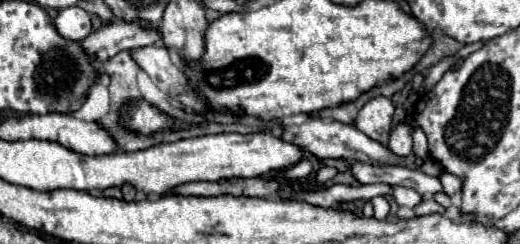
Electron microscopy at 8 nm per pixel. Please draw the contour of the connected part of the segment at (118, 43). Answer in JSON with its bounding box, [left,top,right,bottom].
[83,21,157,61]

